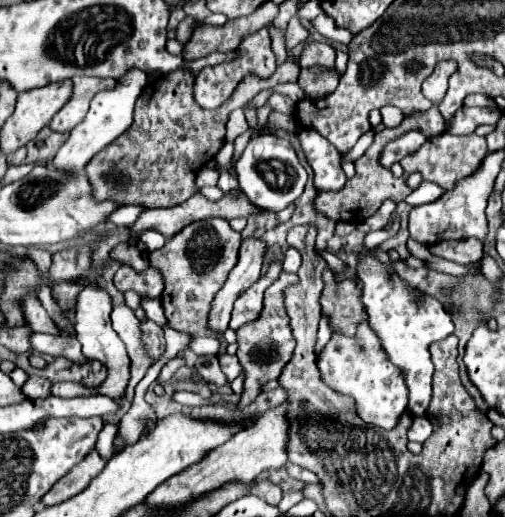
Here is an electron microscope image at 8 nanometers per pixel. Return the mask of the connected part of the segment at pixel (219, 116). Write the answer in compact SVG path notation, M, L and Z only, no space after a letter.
M288 55L276 73L268 79L254 75L246 77L218 111L206 111L194 103L194 75L186 71L174 71L152 81L138 97L134 111L134 125L130 131L102 149L86 163L88 179L94 187L96 199L118 199L122 205L144 207L172 207L192 197L196 189L196 173L208 163L224 145L224 127L232 109L248 105L262 89L272 89L278 83L298 79L298 67Z

